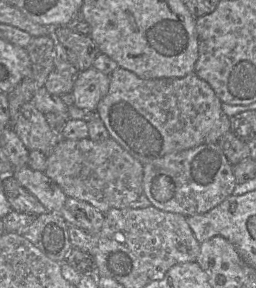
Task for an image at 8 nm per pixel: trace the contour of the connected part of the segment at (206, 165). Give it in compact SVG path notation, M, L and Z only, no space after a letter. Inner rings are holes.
M217 142L167 154L145 164L143 170L143 193L151 204L186 217L210 211L233 195L236 185L233 165Z

